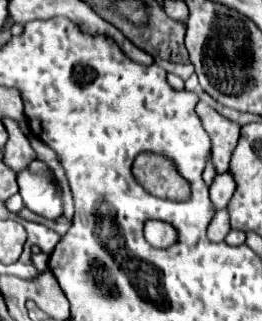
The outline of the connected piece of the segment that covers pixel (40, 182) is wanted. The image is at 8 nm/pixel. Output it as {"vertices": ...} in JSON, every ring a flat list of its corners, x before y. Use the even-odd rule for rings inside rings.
{"vertices":[[33,160,17,174,19,194,29,210,45,218,59,218,63,214,63,196,51,168,41,160]]}

